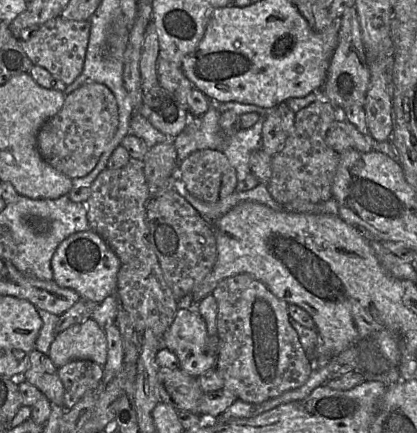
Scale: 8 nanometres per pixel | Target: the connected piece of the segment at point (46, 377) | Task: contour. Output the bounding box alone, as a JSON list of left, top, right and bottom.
[16,350,64,407]

